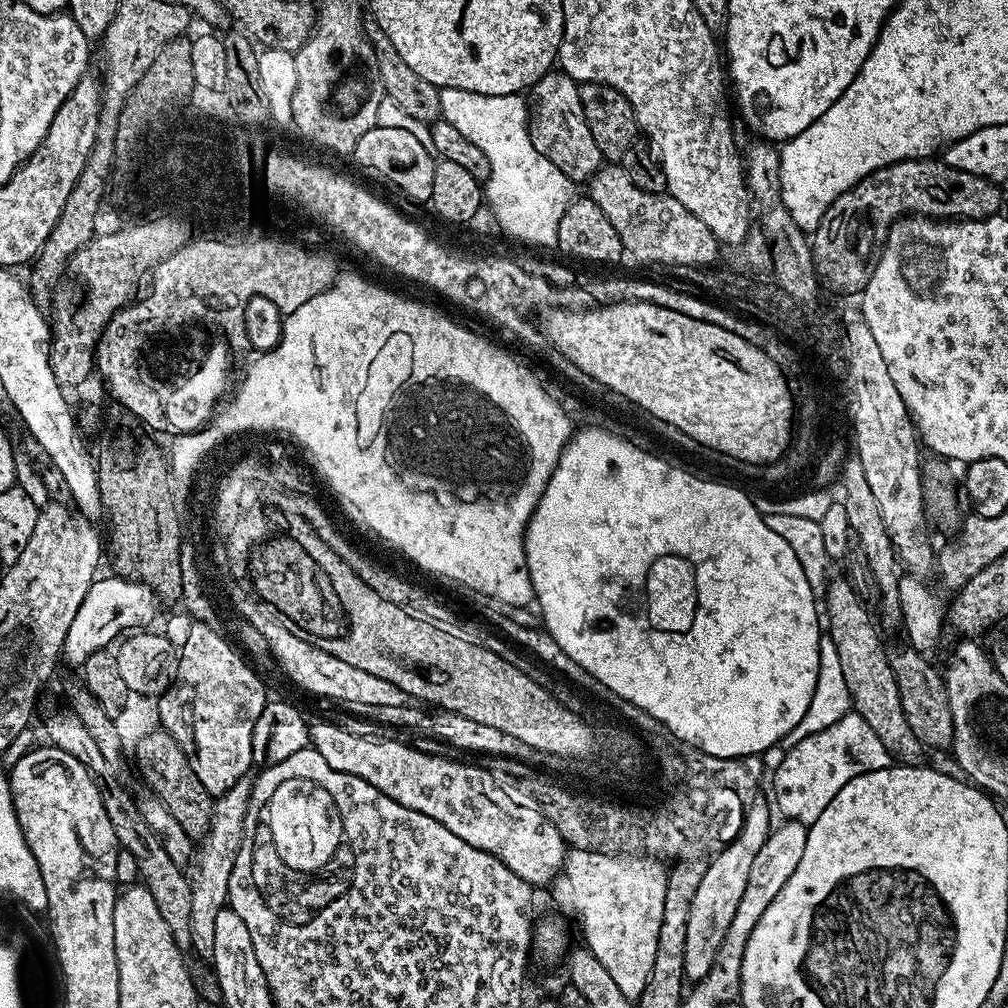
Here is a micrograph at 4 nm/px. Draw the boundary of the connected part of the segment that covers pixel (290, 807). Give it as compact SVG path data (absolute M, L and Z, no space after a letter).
M290 778L272 792L274 800L270 798L260 812L272 812L270 830L274 832L272 846L278 844L280 854L284 860L296 868L316 868L320 866L334 850L338 842L338 816L332 806L332 796L326 792L326 786L318 788L312 778L306 782Z

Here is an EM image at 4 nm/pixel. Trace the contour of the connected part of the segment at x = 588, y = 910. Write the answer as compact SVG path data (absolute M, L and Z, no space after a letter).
M572 848L565 855L562 874L557 876L550 885L550 891L552 891L553 898L556 899L557 906L565 912L563 912L563 915L565 917L573 916L580 923L580 928L584 931L583 943L592 951L594 958L598 958L598 962L602 962L602 966L606 966L606 971L610 974L610 978L614 978L614 982L618 985L618 990L622 990L622 994L626 994L626 998L633 1002L639 1000L642 990L646 990L646 982L650 978L650 970L654 970L654 954L658 951L658 930L662 927L662 906L666 902L667 877L668 868L661 861L649 858L646 855L621 854L618 856L607 856L597 852L587 852L581 848Z

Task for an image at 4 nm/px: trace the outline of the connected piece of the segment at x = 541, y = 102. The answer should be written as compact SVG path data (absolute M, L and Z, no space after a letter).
M549 70L531 89L530 100L530 131L538 138L540 152L566 178L573 182L587 182L592 179L600 167L602 157L598 150L598 142L594 142L594 134L590 134L590 126L584 117L580 101L580 84L571 80L565 72Z

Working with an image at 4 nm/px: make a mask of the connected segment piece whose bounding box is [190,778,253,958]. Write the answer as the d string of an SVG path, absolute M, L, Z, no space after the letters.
M251 779L239 780L236 785L222 794L212 805L210 830L199 841L194 852L196 869L190 872L192 886L192 946L195 955L211 957L214 950L214 918L218 910L228 903L230 870L234 870L234 858L240 849L240 842L245 835L244 819L248 809L248 799L252 797Z

